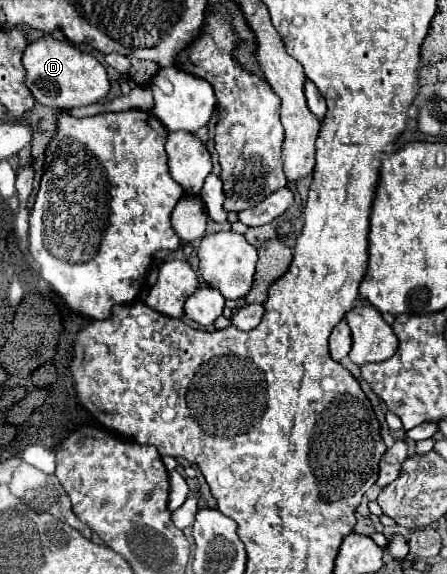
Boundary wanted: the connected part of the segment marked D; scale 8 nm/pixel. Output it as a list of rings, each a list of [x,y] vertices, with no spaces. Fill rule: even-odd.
[[[42,36],[30,42],[24,48],[22,64],[26,68],[24,84],[32,92],[34,100],[54,110],[70,110],[74,106],[88,106],[100,102],[110,90],[106,68],[94,56],[74,48],[66,40]]]

